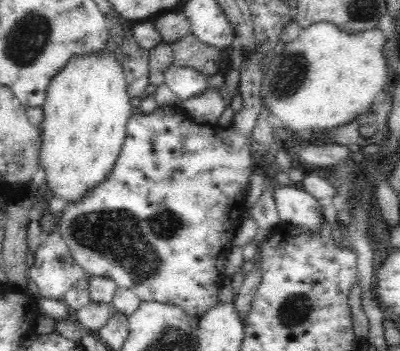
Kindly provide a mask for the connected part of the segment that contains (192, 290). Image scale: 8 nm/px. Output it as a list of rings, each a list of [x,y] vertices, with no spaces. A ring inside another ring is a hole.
[[[251,51],[238,69],[243,106],[226,128],[193,123],[188,113],[175,105],[130,117],[124,143],[110,173],[82,200],[67,205],[57,227],[82,270],[114,280],[118,288],[132,290],[142,302],[177,305],[191,319],[219,302],[218,295],[228,282],[224,263],[233,246],[232,235],[248,209],[244,188],[257,167],[250,151],[250,136],[263,107],[260,52]]]

